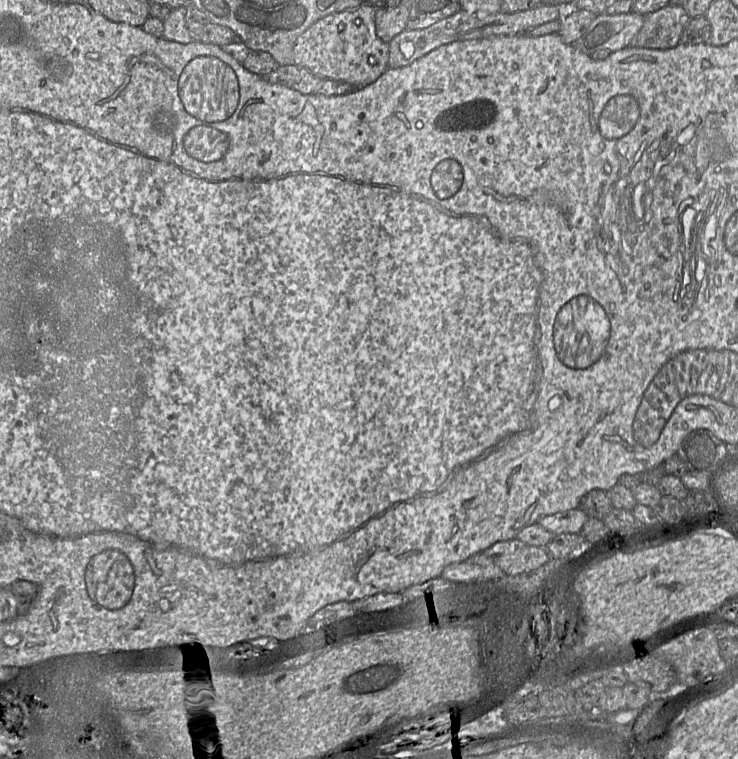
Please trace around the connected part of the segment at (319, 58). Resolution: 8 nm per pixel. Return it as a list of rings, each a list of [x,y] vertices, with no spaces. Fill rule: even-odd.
[[[362,3],[353,10],[332,13],[317,20],[296,40],[293,62],[313,74],[330,80],[344,81],[353,89],[376,81],[388,68],[389,43],[376,35],[376,8]]]

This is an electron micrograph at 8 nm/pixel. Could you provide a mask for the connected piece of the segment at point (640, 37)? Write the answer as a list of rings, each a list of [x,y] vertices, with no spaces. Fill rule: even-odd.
[[[667,4],[644,16],[644,23],[632,39],[630,47],[669,49],[681,42],[681,35],[690,16],[683,6]]]

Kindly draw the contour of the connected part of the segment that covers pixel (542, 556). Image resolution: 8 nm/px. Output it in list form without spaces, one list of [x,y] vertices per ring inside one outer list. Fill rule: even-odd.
[[[517,538],[497,542],[482,553],[491,557],[505,575],[535,570],[550,559],[546,548],[528,545]]]

